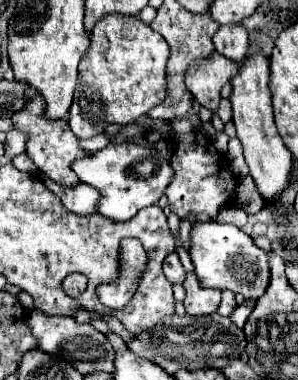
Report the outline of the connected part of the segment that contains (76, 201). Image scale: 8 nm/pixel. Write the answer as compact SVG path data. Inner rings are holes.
M79 183L77 187L69 189L69 187L63 187L65 189L65 209L77 213L77 215L95 215L97 213L97 189L85 185L85 183Z

